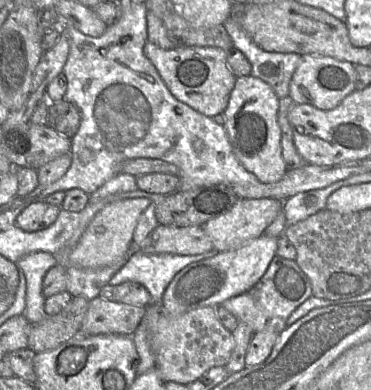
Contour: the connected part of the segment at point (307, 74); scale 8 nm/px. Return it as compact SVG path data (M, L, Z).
M302 55L292 76L289 96L296 104L309 104L320 110L332 110L355 90L355 66L324 55Z

